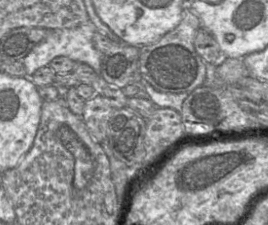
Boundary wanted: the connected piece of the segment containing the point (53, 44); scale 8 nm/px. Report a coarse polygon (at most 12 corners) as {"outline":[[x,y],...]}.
{"outline":[[90,20],[49,30],[22,60],[26,75],[59,56],[99,74],[102,55]]}

